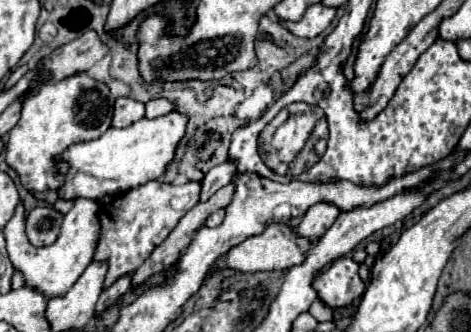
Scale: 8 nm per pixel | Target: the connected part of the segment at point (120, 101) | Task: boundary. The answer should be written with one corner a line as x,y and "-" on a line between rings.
117,98
115,100
115,114
113,114
113,126
125,128
145,116
145,104
133,98

